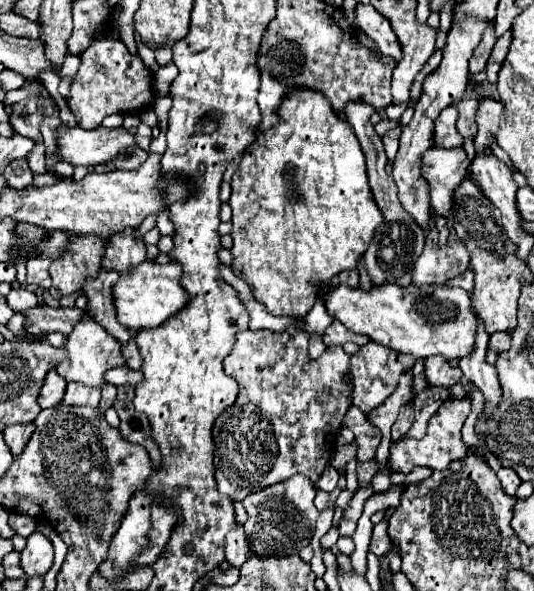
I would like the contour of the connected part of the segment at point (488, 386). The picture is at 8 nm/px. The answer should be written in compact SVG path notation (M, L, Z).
M478 321L478 335L476 335L476 343L474 343L474 351L466 357L462 357L460 361L460 369L464 373L464 377L482 391L484 395L484 411L490 417L500 401L502 401L502 387L498 381L498 373L492 365L486 363L486 351L488 351L488 339L490 335L486 333L486 329L482 329L482 321Z

